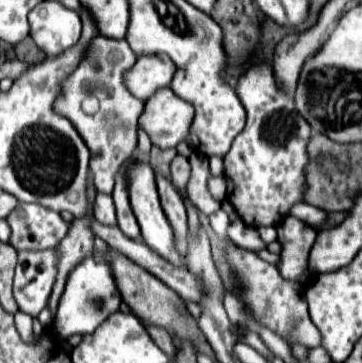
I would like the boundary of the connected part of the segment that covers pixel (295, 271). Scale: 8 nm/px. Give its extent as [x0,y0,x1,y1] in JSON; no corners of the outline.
[278,216,317,280]

